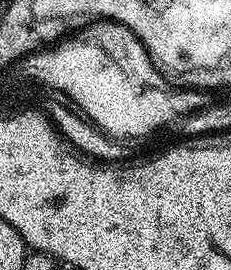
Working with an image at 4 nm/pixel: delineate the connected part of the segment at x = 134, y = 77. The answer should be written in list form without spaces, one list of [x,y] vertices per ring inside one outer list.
[[[96,21],[93,27],[88,27],[84,32],[81,33],[80,39],[65,38],[63,42],[59,44],[51,55],[44,55],[41,59],[32,59],[32,62],[28,63],[29,69],[35,72],[37,75],[43,76],[45,80],[50,83],[56,83],[57,86],[63,87],[65,91],[68,91],[70,95],[75,95],[76,100],[79,100],[81,108],[83,109],[84,118],[88,119],[90,123],[100,128],[105,135],[112,136],[115,132],[119,132],[120,135],[136,135],[143,131],[148,131],[148,128],[152,130],[160,131],[157,124],[165,123],[166,125],[171,124],[171,117],[174,113],[178,113],[183,116],[185,113],[191,112],[193,109],[199,109],[202,105],[202,97],[200,92],[188,89],[184,96],[175,95],[174,92],[168,88],[169,80],[162,74],[161,68],[157,64],[152,62],[152,57],[149,55],[148,50],[140,44],[140,38],[135,35],[133,31],[126,25],[121,23],[114,23],[111,21]]]

